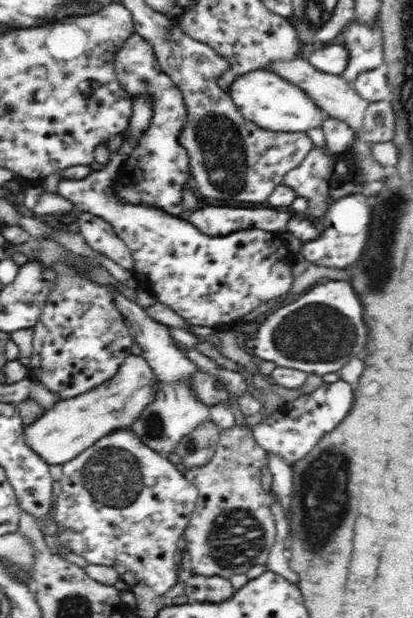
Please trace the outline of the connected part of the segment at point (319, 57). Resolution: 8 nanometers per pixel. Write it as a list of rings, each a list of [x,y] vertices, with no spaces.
[[[327,43],[319,47],[311,47],[301,53],[317,70],[327,74],[340,75],[347,66],[348,50],[343,44]]]

